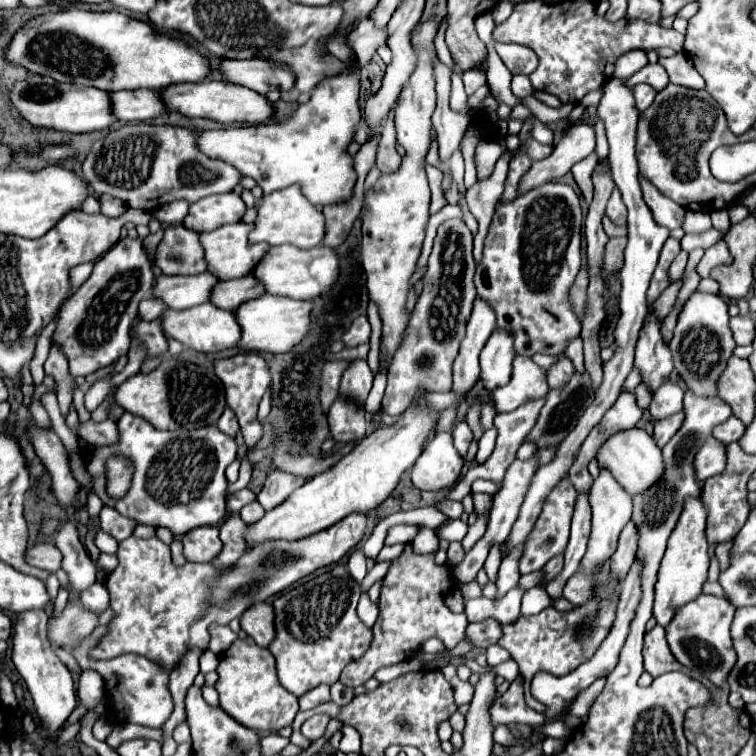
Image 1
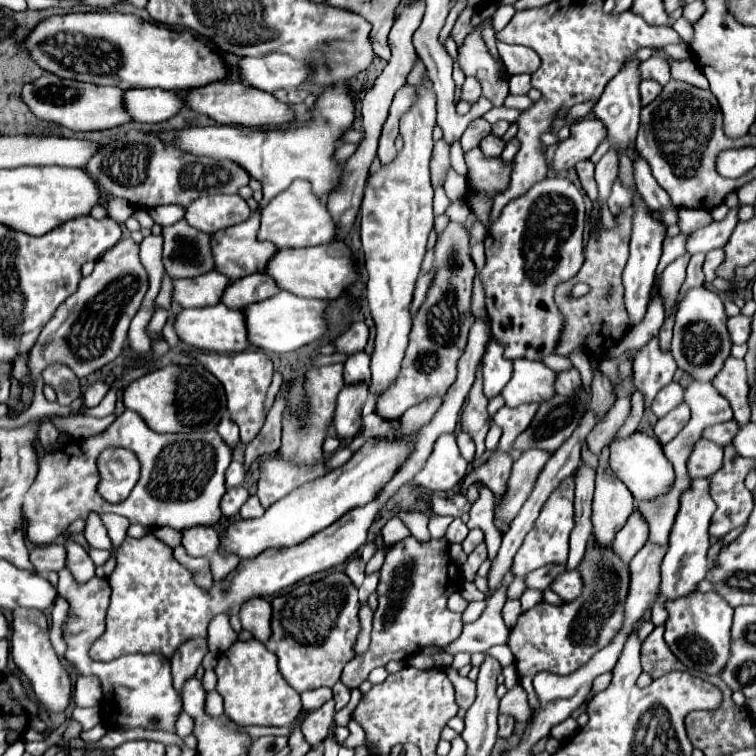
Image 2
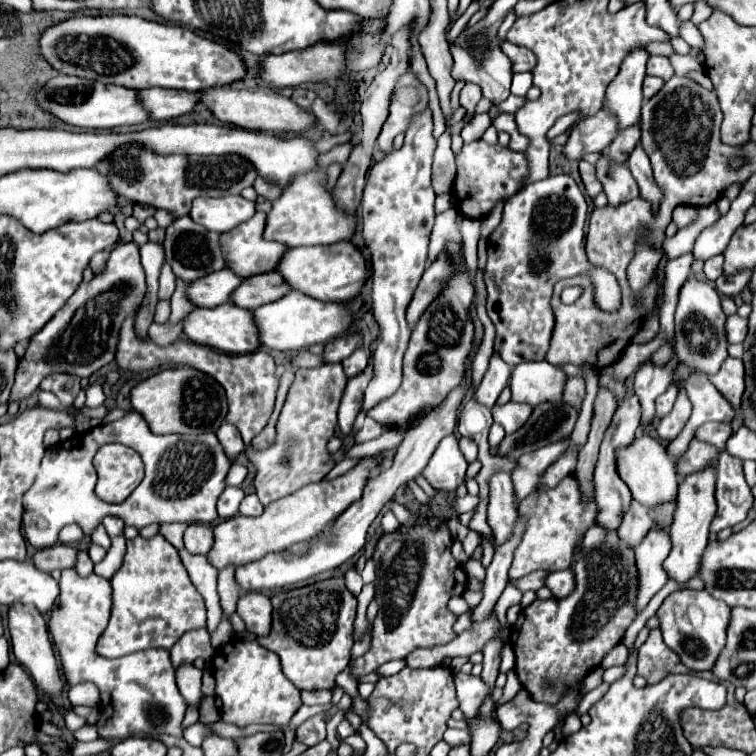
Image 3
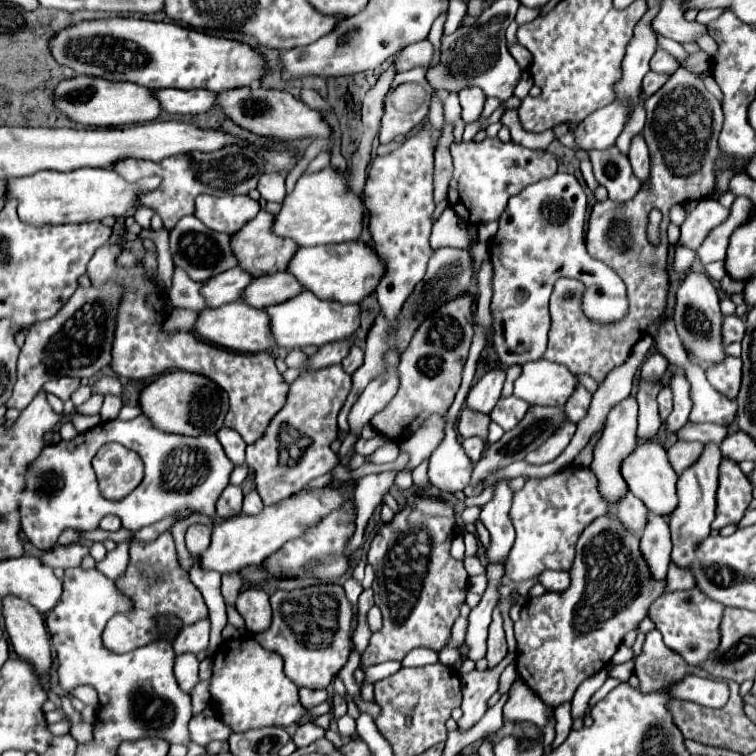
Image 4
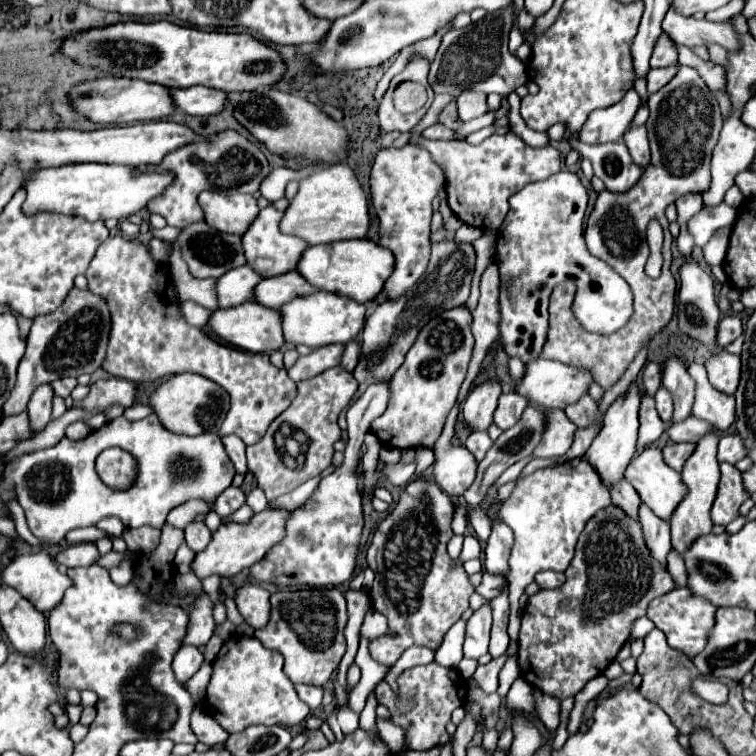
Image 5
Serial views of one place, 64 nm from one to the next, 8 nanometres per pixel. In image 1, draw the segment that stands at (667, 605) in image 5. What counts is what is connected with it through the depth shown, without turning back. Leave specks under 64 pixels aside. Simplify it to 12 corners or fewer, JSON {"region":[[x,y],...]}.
{"region":[[700,594],[666,628],[674,658],[728,690],[736,608]]}

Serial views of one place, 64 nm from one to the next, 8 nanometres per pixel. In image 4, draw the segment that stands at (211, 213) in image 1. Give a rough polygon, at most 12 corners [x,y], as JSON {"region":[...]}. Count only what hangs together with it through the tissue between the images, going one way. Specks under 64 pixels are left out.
{"region":[[248,196],[195,199],[210,230],[235,234],[260,212]]}

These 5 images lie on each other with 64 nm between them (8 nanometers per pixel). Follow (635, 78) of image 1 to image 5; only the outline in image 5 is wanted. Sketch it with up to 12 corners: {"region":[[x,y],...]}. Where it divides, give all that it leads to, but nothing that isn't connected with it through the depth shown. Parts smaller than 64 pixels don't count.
{"region":[[666,34],[656,42],[652,68],[678,64],[674,42]]}

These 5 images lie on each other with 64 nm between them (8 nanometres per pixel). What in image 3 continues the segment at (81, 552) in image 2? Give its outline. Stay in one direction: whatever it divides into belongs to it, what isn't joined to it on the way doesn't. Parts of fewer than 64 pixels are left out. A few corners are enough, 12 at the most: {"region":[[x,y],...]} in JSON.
{"region":[[80,550],[74,570],[78,576],[90,576],[94,562],[88,552]]}

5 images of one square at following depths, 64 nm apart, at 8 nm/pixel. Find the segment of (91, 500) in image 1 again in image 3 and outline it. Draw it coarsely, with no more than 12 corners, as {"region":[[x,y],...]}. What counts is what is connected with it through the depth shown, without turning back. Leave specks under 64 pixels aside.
{"region":[[102,524],[92,530],[90,540],[98,546],[110,548],[110,538]]}

